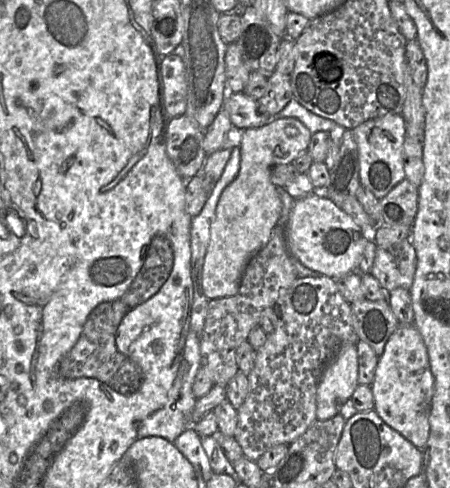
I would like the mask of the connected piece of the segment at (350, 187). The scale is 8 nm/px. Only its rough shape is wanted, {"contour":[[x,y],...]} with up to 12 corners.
{"contour":[[346,129],[329,171],[327,198],[340,208],[360,185],[358,147]]}

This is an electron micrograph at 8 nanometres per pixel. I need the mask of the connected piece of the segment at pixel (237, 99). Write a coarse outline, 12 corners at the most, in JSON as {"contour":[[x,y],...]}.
{"contour":[[229,94],[223,107],[233,126],[259,128],[274,120],[257,100]]}

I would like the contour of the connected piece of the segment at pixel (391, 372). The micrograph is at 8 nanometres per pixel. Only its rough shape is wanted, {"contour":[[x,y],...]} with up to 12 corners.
{"contour":[[399,324],[370,386],[381,419],[422,450],[434,377],[414,324]]}

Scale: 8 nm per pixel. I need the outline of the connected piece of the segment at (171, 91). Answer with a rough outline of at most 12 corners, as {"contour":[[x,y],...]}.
{"contour":[[162,57],[165,120],[185,115],[188,83],[182,57]]}

